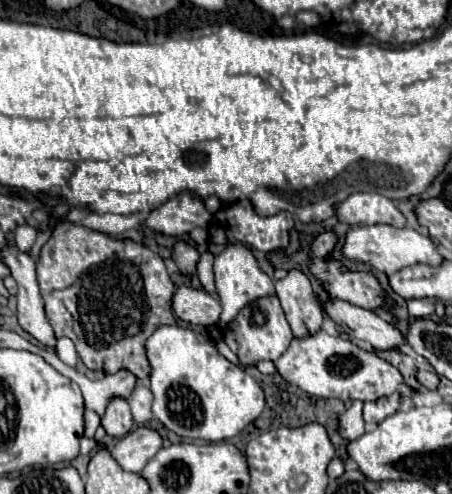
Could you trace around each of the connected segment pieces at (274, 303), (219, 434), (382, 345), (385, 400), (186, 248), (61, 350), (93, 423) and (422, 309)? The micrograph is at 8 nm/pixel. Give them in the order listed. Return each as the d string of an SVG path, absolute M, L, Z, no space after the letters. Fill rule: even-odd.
M264 296L244 306L236 314L236 318L224 328L222 336L224 336L224 342L230 346L230 350L238 356L240 364L244 366L254 366L260 360L272 360L272 362L278 360L288 348L290 340L294 338L276 296Z
M160 326L146 344L152 366L152 414L182 438L222 442L242 432L264 410L264 392L240 366L228 362L208 338L188 326Z
M328 300L324 304L326 314L340 324L350 338L366 340L376 350L398 350L406 344L404 334L390 322L382 320L376 312L352 306L342 300Z
M394 392L390 396L382 396L374 402L364 402L364 422L380 424L384 418L392 416L400 408L400 394Z
M184 240L174 244L174 248L172 248L172 262L178 266L180 274L194 276L198 260L200 260L200 252L192 244L188 244Z
M60 338L60 340L58 340L56 352L58 352L58 358L60 358L64 364L68 364L68 366L74 366L76 360L78 360L76 348L74 348L72 340L68 340L68 338Z
M92 410L84 412L84 436L94 438L94 432L98 428L98 420L100 420L100 416L96 412L92 412Z
M408 300L408 312L416 318L428 318L434 314L432 300Z

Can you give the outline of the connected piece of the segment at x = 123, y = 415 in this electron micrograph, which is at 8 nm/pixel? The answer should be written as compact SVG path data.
M112 398L102 416L104 430L114 438L124 438L132 428L132 414L126 398Z

